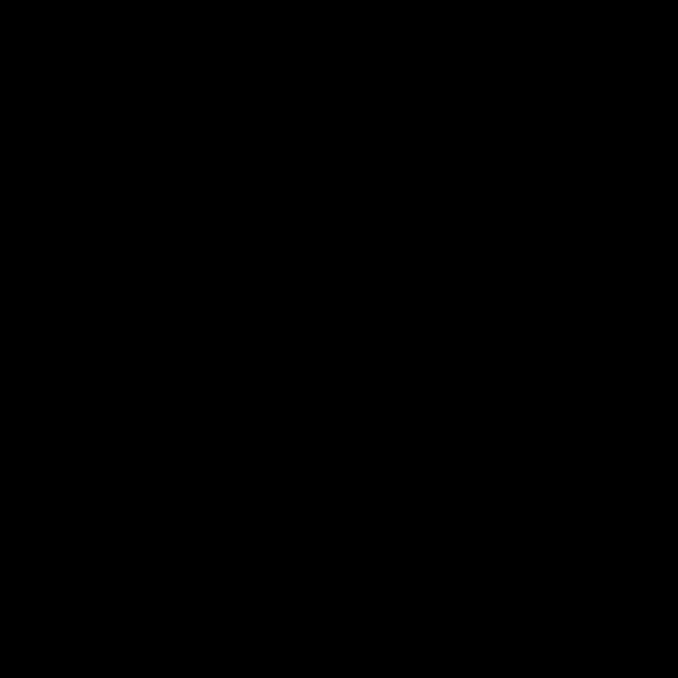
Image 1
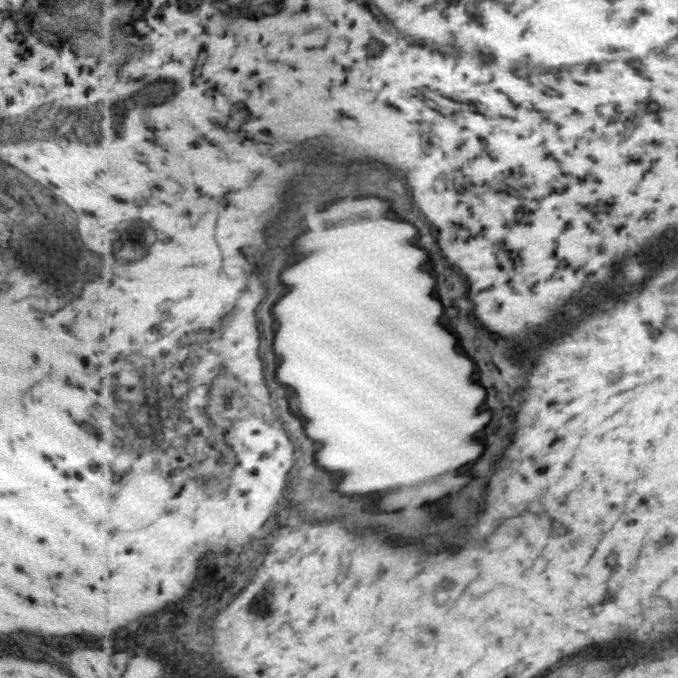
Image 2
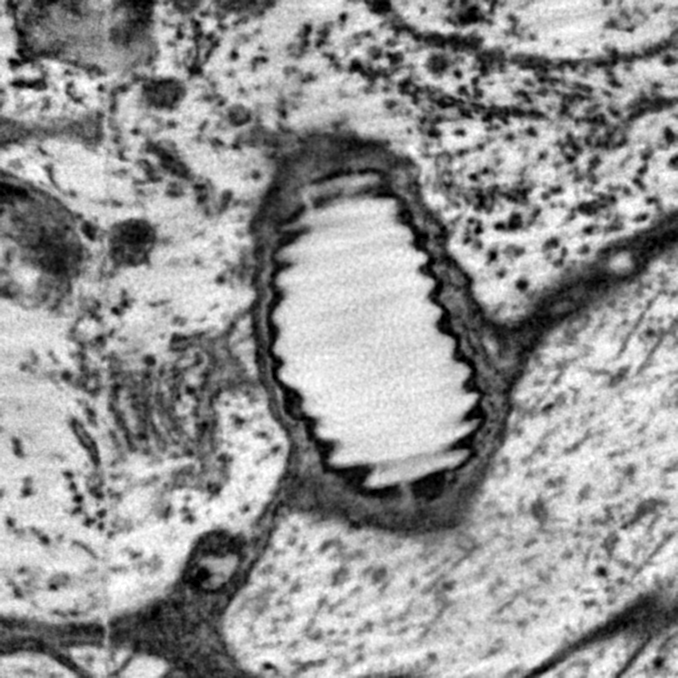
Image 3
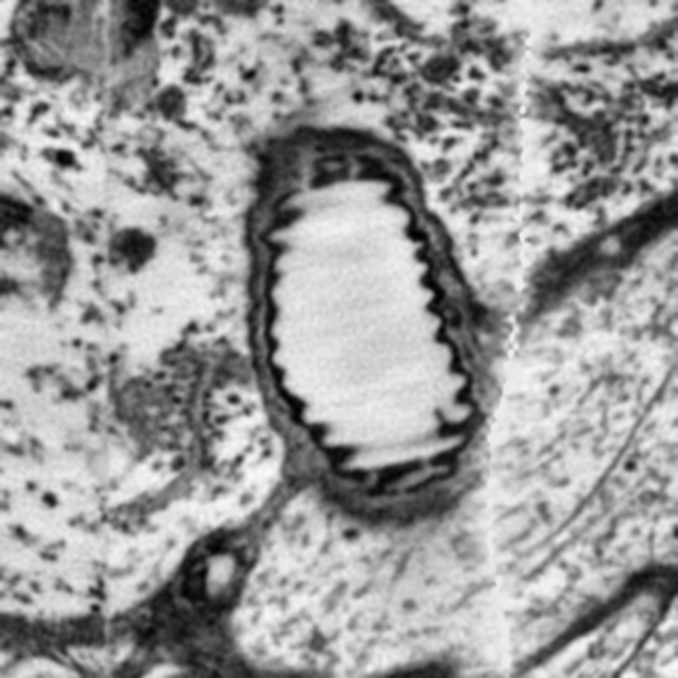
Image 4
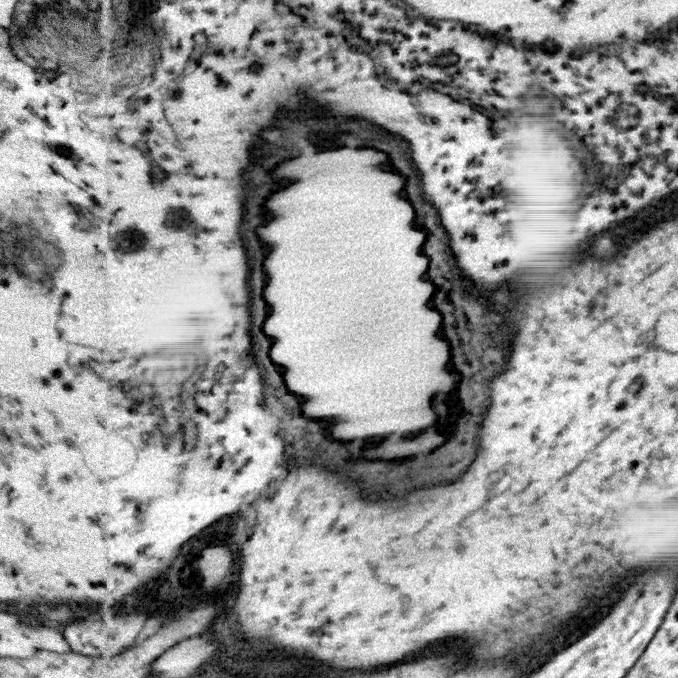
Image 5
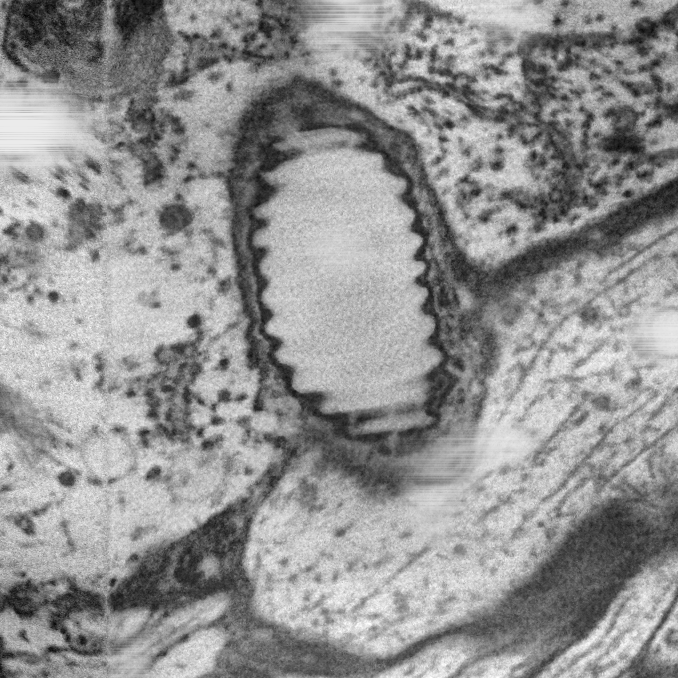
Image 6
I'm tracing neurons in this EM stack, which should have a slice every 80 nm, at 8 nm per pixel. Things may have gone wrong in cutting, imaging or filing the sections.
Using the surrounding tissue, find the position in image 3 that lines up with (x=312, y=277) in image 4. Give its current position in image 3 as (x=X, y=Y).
(x=312, y=270)

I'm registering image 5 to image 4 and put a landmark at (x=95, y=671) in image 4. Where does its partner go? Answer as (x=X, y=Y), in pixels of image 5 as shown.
(x=95, y=664)

